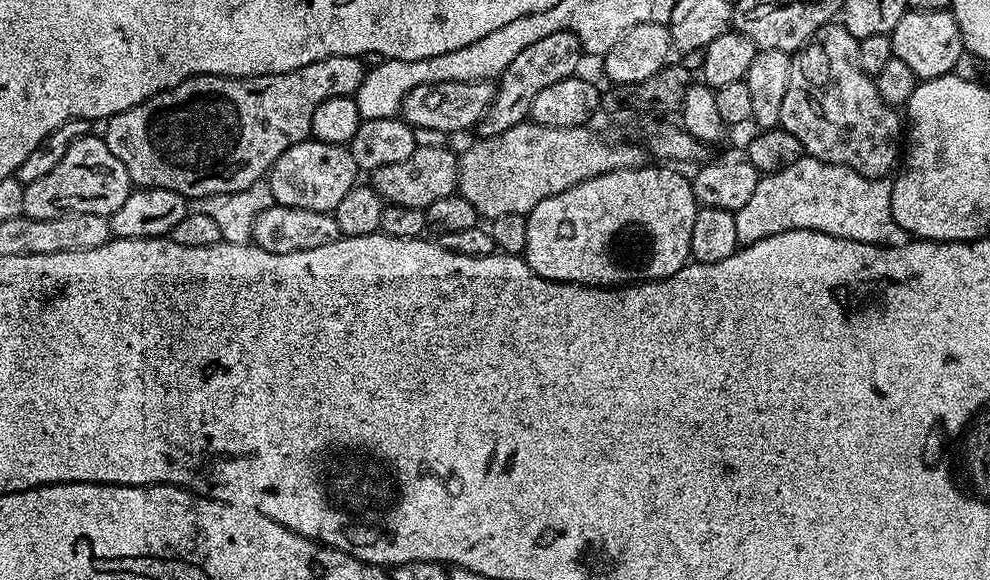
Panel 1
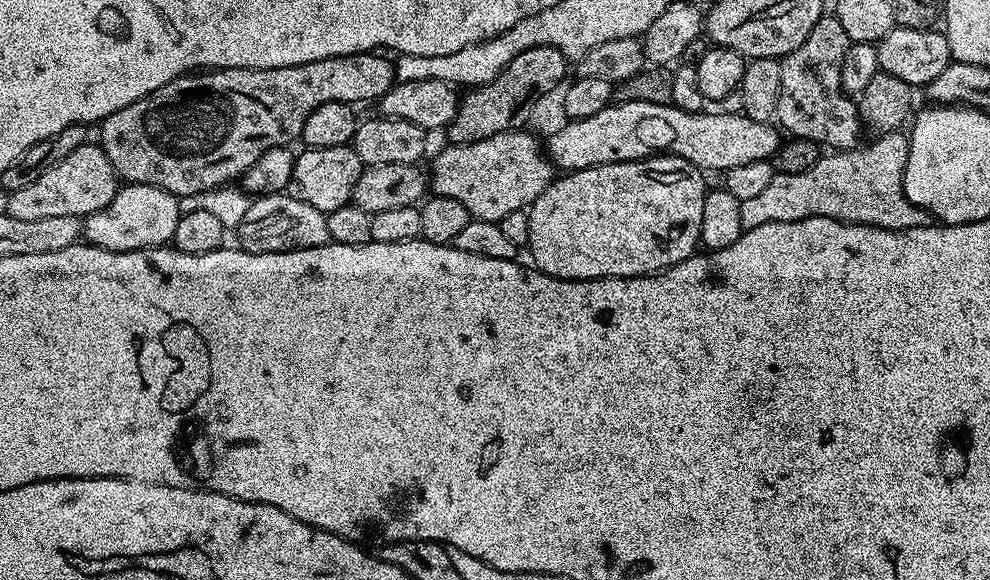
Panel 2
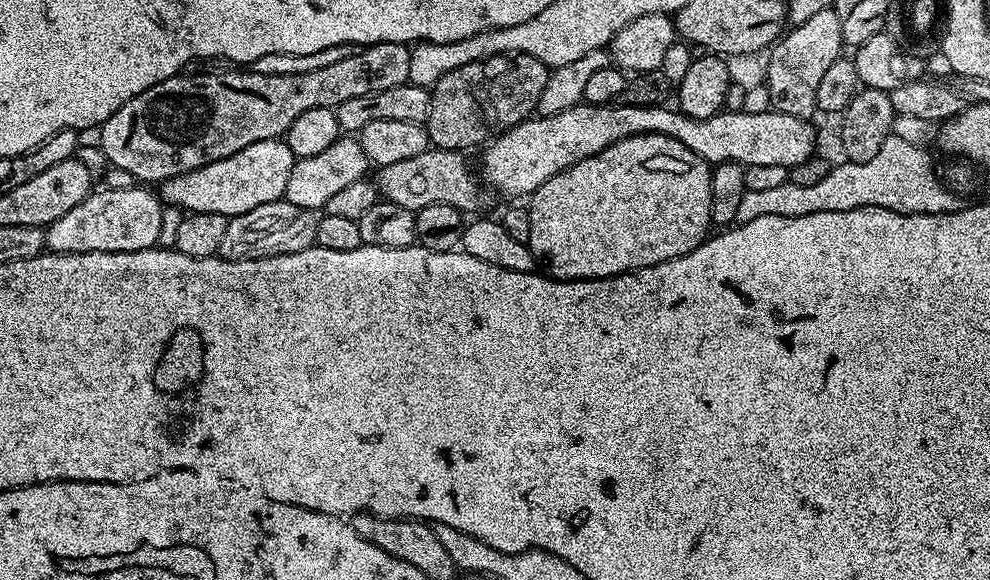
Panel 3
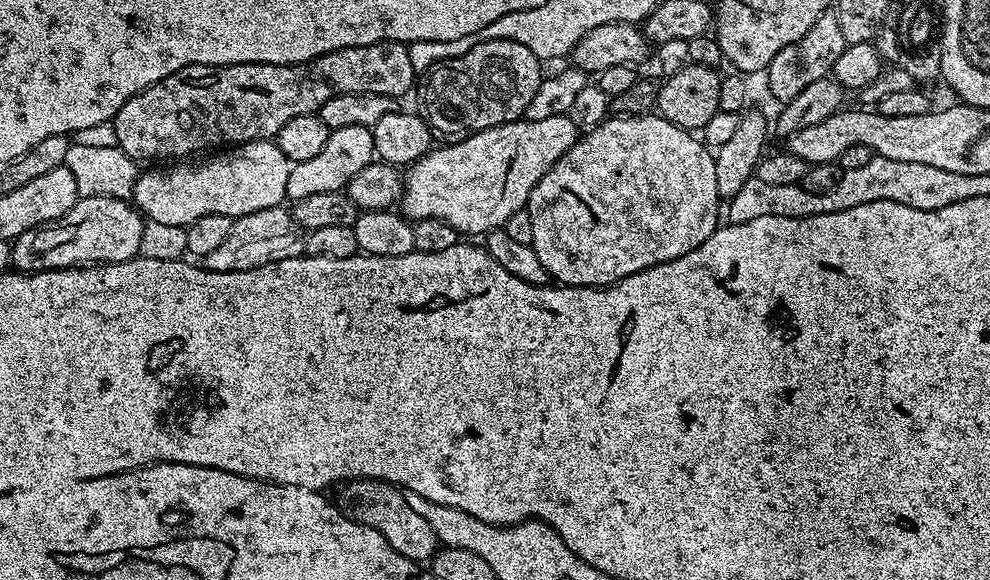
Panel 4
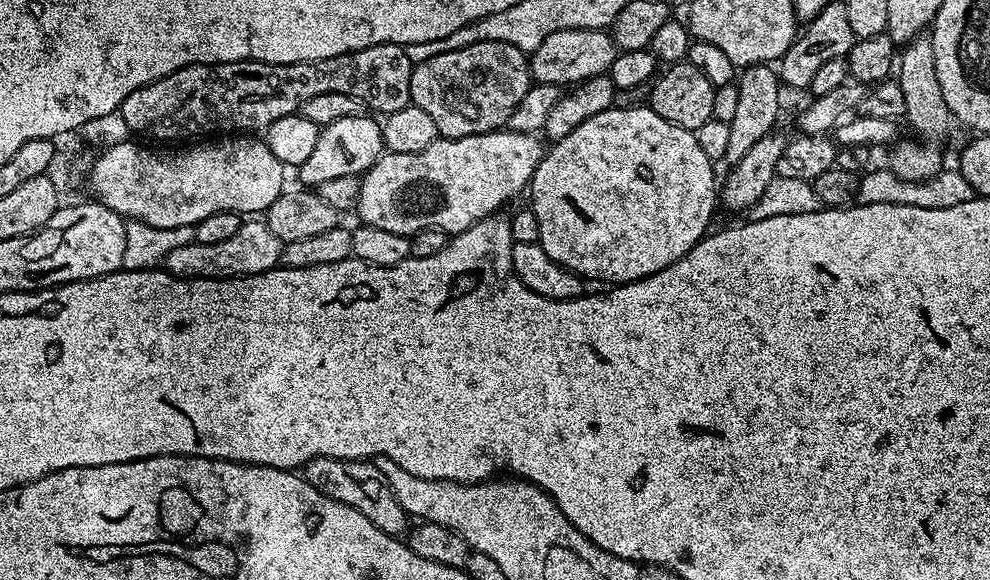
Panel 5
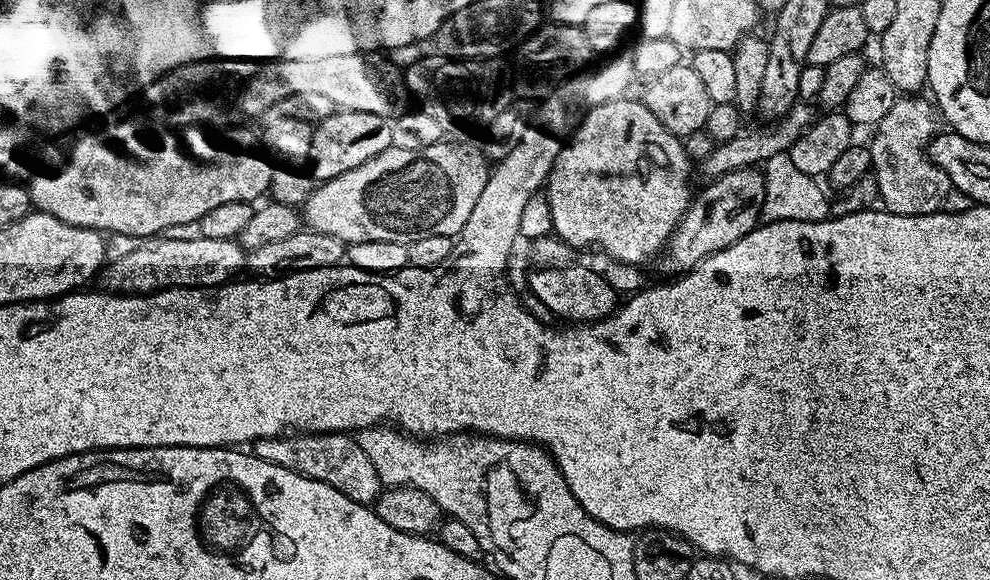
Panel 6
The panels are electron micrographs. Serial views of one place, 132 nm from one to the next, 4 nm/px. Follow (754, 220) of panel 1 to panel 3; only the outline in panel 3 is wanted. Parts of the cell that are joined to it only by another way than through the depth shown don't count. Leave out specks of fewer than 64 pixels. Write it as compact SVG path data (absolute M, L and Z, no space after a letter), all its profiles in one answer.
M893 134L882 142L882 150L870 158L870 162L853 164L843 162L829 167L826 178L815 186L794 186L783 184L771 190L746 190L742 194L742 203L738 206L736 224L754 222L754 218L763 216L785 216L794 218L802 214L819 212L841 212L854 210L862 206L882 206L886 210L910 214L950 214L965 207L961 193L949 186L936 173L936 164L924 148L911 144L904 136Z

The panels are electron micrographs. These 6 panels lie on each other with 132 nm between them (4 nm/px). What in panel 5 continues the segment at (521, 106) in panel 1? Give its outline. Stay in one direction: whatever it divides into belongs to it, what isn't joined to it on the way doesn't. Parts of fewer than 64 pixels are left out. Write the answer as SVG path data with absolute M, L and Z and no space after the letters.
M479 40L465 48L434 54L434 58L412 66L410 101L430 114L443 139L495 132L507 125L514 106L534 83L528 62L529 57L518 46L501 40Z

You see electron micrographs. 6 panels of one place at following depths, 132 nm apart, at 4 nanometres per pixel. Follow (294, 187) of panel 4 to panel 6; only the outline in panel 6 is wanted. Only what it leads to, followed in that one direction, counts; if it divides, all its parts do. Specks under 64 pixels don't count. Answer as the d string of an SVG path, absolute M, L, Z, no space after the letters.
M339 110L330 114L330 118L315 125L312 130L310 158L307 162L312 179L323 182L330 178L338 178L338 174L346 174L346 170L354 170L354 166L362 166L362 162L370 162L370 158L382 154L382 150L392 147L391 125L392 120L382 118L378 114Z

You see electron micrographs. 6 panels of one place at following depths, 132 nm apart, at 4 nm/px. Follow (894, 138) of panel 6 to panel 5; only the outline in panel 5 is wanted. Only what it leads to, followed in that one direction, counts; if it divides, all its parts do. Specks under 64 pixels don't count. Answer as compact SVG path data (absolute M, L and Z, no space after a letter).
M921 34L905 45L901 58L899 55L896 68L896 79L902 87L902 96L906 101L905 121L918 132L923 139L912 142L899 141L893 147L893 154L888 162L889 171L908 183L919 183L928 180L943 171L942 150L939 139L945 134L948 124L951 123L951 112L946 106L945 98L938 83L937 68L934 62L934 48L931 35Z

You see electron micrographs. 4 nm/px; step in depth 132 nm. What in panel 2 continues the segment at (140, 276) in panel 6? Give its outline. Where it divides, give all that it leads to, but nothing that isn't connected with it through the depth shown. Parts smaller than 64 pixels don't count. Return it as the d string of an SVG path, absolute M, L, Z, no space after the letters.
M260 194L251 201L249 210L242 217L242 222L235 229L240 235L239 247L245 252L292 252L295 248L317 248L329 243L326 230L327 215L319 212L314 206L302 202L291 194Z

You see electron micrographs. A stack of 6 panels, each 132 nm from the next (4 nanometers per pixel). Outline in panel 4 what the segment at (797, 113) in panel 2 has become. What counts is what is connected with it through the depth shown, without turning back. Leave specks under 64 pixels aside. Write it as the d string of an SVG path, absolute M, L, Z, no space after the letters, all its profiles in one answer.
M835 10L826 11L814 18L814 26L810 26L810 30L806 30L806 34L798 38L798 42L778 50L778 54L774 54L774 58L769 62L766 69L769 94L780 100L779 102L798 98L798 94L802 94L802 90L806 90L810 82L818 82L831 73L834 62L838 62L838 57L842 55L844 45L842 25L838 23Z

